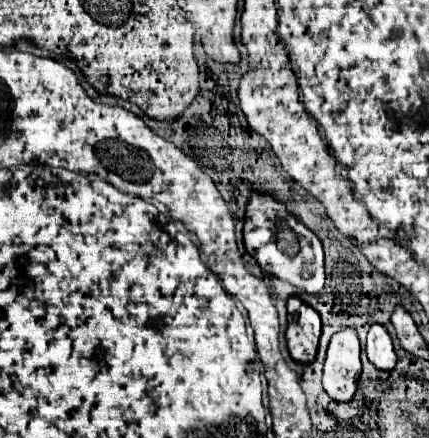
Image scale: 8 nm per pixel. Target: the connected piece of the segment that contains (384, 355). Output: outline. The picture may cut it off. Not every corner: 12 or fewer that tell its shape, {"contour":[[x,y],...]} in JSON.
{"contour":[[383,324],[367,334],[367,356],[379,370],[393,370],[397,356]]}

